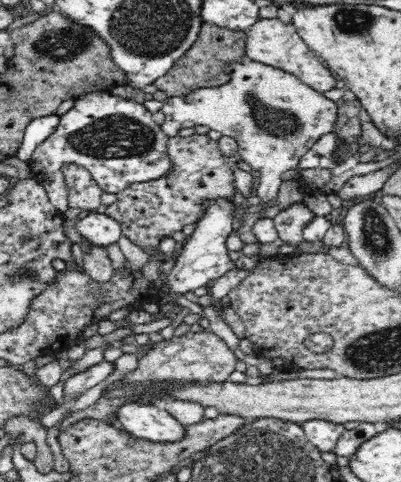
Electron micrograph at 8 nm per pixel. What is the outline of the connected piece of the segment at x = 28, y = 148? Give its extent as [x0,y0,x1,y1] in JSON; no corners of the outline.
[16,113,60,162]

